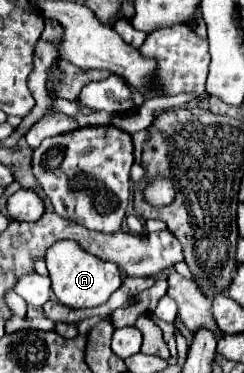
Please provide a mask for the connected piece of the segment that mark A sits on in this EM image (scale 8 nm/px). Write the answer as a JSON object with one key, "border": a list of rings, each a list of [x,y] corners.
{"border":[[[54,242],[46,254],[46,266],[52,280],[52,292],[68,308],[94,308],[104,304],[122,284],[118,266],[92,254],[84,254],[74,242]]]}

